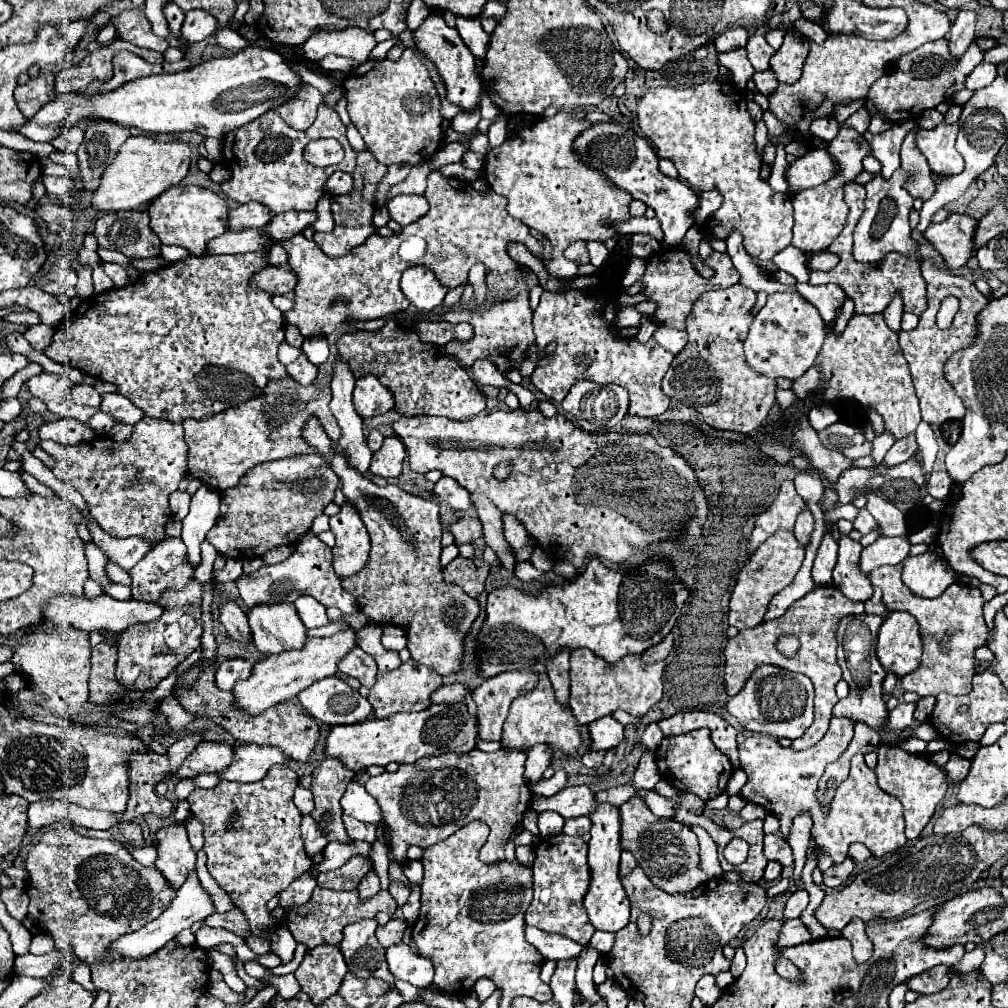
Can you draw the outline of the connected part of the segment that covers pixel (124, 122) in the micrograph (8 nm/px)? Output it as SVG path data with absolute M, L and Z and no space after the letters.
M246 47L234 57L210 59L192 69L166 75L150 75L128 81L108 93L62 93L26 119L16 133L30 141L48 143L80 121L112 121L122 127L136 127L146 133L196 131L204 137L224 137L226 133L254 121L268 109L286 103L300 85L298 73L274 49Z

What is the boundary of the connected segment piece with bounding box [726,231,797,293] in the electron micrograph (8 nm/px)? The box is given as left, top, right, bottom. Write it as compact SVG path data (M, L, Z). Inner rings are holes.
M730 231L730 233L728 233L726 245L728 245L726 253L730 255L734 267L736 267L738 273L740 273L740 285L744 283L746 287L754 289L756 293L758 293L758 291L766 291L766 293L774 293L774 291L797 292L795 286L782 285L782 283L778 283L778 281L770 281L770 279L768 279L768 275L766 275L768 269L758 267L756 261L746 253L746 249L744 249L744 245L742 245L742 241L740 241L740 233L738 233L738 231Z

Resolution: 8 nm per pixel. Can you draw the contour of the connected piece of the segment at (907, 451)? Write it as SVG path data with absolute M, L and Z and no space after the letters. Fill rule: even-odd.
M910 433L910 435L898 439L898 441L892 445L892 449L888 451L888 455L884 457L882 463L886 463L886 465L898 465L898 463L904 463L904 461L908 461L910 457L914 457L916 449L918 449L916 435Z

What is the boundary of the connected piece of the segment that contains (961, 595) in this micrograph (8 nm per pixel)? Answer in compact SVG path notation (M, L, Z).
M903 563L898 565L882 566L872 569L868 575L872 585L882 589L884 605L888 611L908 611L916 617L920 625L920 639L922 639L922 653L918 669L904 675L900 679L904 691L918 693L920 697L926 695L938 695L938 693L950 693L950 695L966 695L972 689L972 677L974 677L974 653L978 647L986 643L986 623L982 615L984 597L978 587L970 587L964 583L952 583L946 593L942 593L936 599L924 599L914 595L904 583L902 583Z

